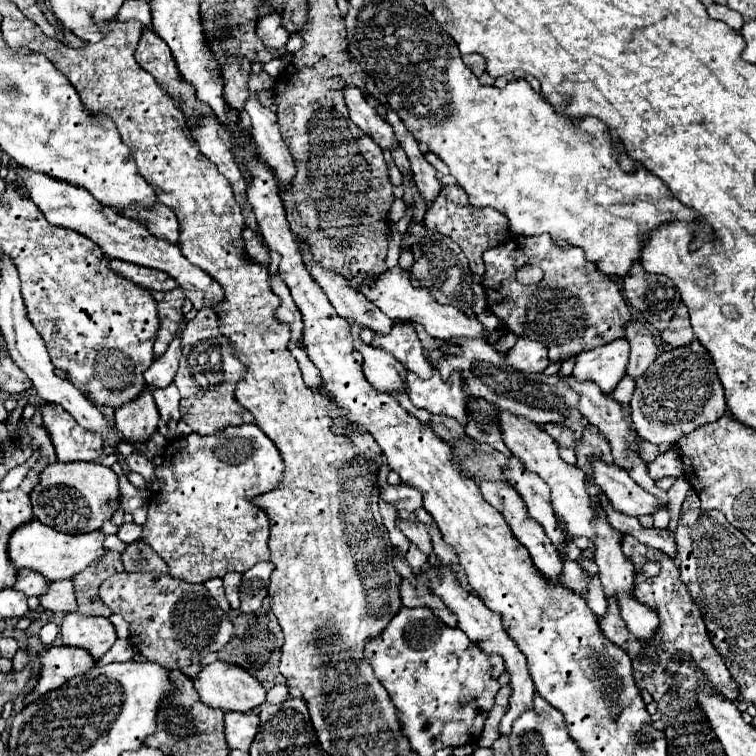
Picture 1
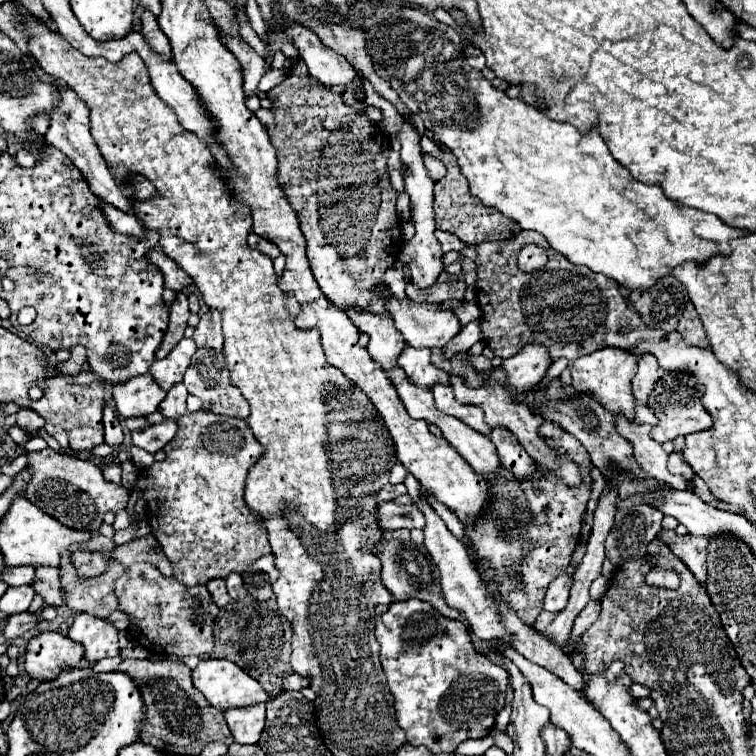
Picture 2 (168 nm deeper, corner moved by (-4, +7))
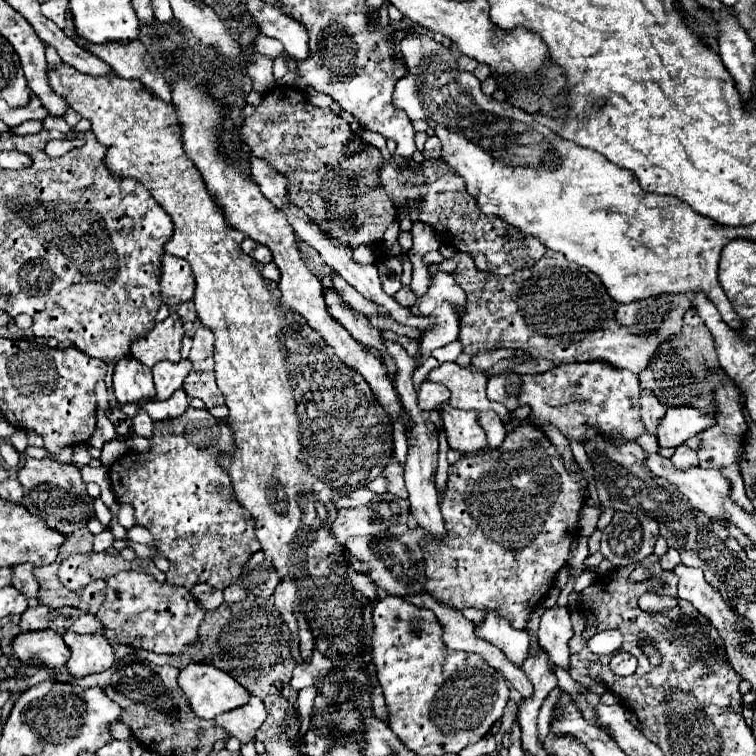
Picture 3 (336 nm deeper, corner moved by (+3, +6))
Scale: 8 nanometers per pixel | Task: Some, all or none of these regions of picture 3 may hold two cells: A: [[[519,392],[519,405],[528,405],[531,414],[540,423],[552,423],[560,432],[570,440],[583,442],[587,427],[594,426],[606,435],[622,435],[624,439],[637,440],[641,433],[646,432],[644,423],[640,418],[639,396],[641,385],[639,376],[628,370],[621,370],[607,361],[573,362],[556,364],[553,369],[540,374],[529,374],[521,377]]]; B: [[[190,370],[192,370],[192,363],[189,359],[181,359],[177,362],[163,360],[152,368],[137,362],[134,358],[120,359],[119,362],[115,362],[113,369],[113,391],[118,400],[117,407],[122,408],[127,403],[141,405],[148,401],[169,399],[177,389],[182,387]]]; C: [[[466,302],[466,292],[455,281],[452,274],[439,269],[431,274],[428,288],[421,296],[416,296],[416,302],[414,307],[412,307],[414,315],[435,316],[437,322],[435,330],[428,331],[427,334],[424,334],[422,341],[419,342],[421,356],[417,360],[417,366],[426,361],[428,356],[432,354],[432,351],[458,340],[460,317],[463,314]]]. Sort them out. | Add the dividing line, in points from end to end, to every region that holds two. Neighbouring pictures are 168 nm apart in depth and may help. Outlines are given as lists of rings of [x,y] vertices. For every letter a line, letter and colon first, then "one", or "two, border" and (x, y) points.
A: one
B: two, border (151, 368), (153, 384), (155, 399)
C: one

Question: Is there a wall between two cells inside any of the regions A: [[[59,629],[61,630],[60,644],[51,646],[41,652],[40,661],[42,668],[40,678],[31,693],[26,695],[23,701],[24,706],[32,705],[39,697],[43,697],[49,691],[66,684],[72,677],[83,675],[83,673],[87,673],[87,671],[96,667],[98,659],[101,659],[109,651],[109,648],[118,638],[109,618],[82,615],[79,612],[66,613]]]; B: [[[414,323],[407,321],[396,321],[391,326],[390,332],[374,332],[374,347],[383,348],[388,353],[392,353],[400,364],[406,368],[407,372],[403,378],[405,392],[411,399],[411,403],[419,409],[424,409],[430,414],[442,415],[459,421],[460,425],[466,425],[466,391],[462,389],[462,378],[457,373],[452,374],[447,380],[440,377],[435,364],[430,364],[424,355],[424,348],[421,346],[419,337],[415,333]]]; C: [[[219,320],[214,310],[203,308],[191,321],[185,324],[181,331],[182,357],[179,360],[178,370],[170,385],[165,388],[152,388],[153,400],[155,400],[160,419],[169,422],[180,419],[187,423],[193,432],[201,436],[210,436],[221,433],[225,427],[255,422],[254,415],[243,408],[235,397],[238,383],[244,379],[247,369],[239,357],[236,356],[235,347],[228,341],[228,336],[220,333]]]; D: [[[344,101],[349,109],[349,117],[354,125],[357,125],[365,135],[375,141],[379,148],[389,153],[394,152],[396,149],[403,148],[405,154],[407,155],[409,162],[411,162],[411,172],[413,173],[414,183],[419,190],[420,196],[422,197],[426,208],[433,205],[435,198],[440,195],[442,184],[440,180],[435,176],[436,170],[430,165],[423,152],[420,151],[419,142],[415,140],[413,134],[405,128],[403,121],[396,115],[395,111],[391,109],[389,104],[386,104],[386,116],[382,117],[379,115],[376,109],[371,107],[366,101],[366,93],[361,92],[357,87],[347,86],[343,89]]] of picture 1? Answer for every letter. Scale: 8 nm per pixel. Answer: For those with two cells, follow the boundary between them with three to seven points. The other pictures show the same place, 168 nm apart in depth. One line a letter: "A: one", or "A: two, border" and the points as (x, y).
A: two, border (59, 644), (84, 648), (97, 660)
B: two, border (432, 364), (431, 374), (427, 377), (421, 377), (412, 371), (407, 371)
C: two, border (172, 381), (179, 392), (180, 418)
D: two, border (385, 116), (384, 118), (391, 125), (392, 131), (401, 147)

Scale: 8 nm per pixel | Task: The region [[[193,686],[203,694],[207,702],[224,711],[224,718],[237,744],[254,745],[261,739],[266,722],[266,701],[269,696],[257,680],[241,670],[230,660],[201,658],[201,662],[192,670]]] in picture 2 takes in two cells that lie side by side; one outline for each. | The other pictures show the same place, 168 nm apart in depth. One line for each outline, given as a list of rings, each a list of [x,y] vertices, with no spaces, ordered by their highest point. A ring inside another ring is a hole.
[[[201,658],[201,662],[192,670],[193,686],[203,694],[207,702],[219,710],[240,708],[266,702],[269,696],[257,680],[251,678],[247,672],[241,670],[237,664],[230,660]]]
[[[266,702],[224,710],[224,718],[237,744],[254,745],[261,739],[266,722]]]

